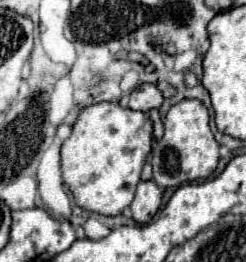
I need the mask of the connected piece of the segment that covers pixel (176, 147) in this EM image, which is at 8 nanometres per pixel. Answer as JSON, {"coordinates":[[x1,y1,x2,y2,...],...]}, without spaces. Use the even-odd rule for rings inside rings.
{"coordinates":[[185,98,173,104,163,120,165,134,151,154,153,180,161,188,181,186,199,178,207,178,219,162,219,144,209,128,209,110,197,98]]}

